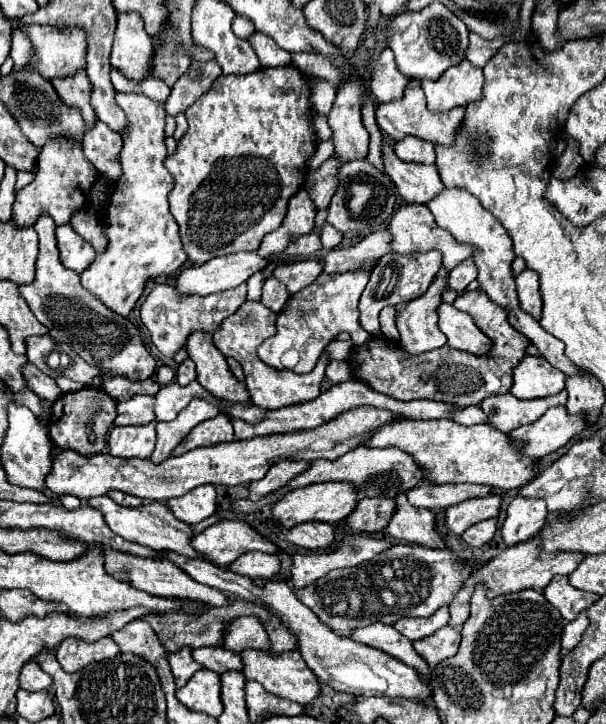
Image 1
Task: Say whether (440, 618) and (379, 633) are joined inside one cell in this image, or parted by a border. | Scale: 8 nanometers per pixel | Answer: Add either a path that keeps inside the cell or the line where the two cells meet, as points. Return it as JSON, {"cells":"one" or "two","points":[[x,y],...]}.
{"cells":"two","points":[[393,625],[393,628],[395,628],[397,632],[400,632],[403,636],[405,636],[405,638],[408,638],[413,643]]}

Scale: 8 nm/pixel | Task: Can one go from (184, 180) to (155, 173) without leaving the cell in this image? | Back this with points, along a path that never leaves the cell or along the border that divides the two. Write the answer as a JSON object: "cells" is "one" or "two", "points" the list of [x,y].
{"cells":"two","points":[[168,155],[168,158],[165,160],[165,166],[174,176],[174,188],[171,190],[168,199],[171,214],[180,228],[180,235]]}

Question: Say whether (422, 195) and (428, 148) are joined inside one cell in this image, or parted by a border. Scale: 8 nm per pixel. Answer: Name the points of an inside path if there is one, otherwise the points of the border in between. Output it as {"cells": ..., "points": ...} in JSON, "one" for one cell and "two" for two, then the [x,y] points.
{"cells":"two","points":[[393,142],[393,150],[399,160],[410,163],[435,164]]}

